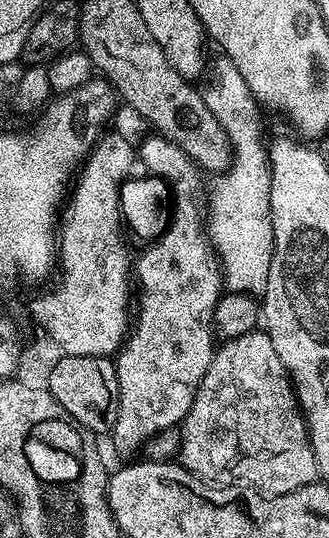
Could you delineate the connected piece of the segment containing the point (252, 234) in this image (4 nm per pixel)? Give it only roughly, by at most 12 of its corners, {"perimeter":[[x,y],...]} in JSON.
{"perimeter":[[228,57],[204,92],[233,164],[207,240],[230,292],[264,296],[273,256],[262,108]]}

